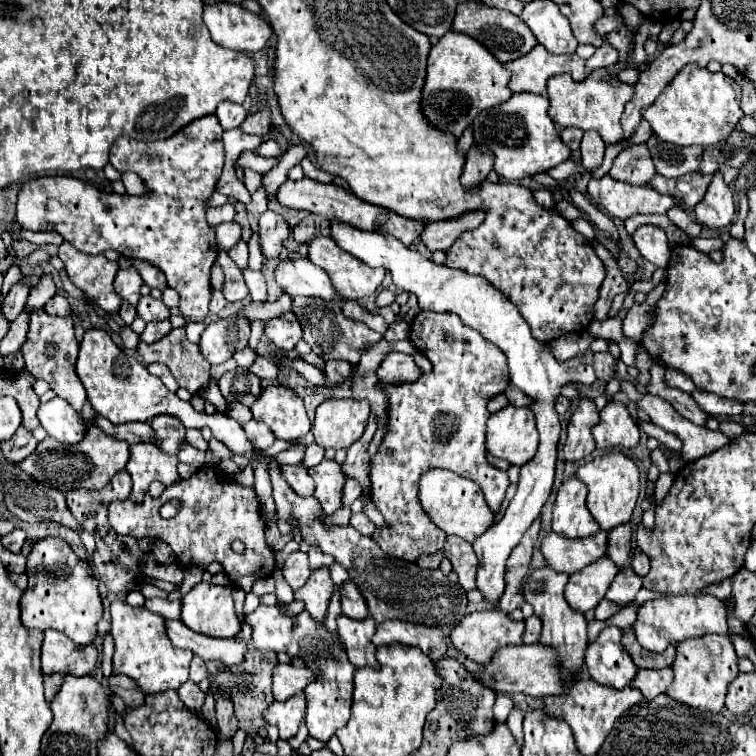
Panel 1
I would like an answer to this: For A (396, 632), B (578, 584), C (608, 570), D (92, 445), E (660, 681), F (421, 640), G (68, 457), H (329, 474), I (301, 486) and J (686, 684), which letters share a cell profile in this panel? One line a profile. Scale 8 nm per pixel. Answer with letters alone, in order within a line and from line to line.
A F
B C
D G
E
H
I
J

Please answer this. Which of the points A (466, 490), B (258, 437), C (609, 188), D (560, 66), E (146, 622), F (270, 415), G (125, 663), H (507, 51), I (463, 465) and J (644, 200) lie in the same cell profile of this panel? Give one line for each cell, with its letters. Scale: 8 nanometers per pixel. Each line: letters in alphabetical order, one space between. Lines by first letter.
A
B
C J
D
E G
F
H
I

